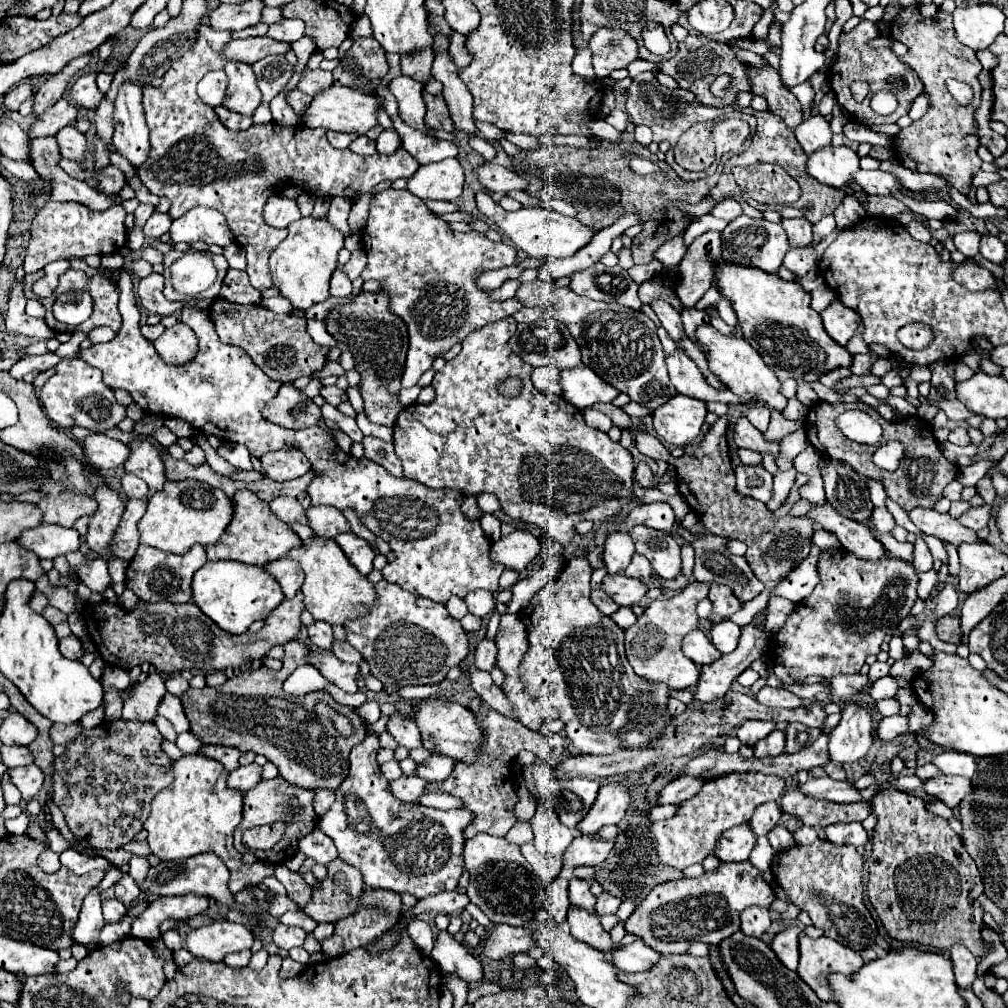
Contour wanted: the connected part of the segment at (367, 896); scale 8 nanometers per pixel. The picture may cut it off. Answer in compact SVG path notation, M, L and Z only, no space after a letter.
M363 889L361 893L361 903L359 903L359 911L353 911L347 919L339 919L335 923L335 931L329 939L325 939L323 945L323 955L327 959L339 957L355 947L367 945L371 941L375 941L377 937L381 937L385 931L389 931L391 927L395 927L401 919L401 895L393 893L393 891L383 891L383 889Z

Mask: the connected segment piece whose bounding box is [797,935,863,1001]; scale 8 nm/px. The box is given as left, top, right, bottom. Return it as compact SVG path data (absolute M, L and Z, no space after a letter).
M807 935L799 937L797 973L817 993L821 1001L833 1001L833 993L825 983L825 975L829 973L851 975L861 967L863 959L859 953L855 953L849 947L843 947L841 943L825 935L819 939L809 939Z

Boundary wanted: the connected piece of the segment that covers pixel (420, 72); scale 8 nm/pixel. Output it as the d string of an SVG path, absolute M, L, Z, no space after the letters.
M425 47L425 49L415 51L411 55L401 55L403 75L409 75L419 83L425 83L431 77L431 63L433 63L431 47Z

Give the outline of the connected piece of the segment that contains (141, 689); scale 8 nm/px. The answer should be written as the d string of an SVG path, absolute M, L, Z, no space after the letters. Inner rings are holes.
M159 673L149 675L143 683L133 683L129 697L123 701L123 717L133 721L153 721L157 715L157 703L161 703L161 695L165 693L165 683Z

